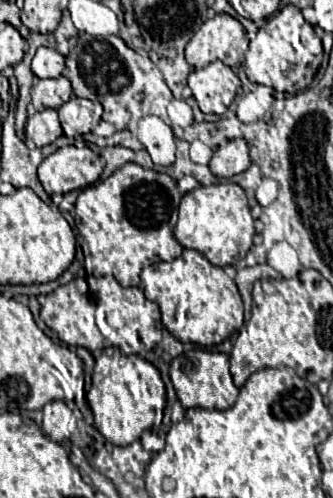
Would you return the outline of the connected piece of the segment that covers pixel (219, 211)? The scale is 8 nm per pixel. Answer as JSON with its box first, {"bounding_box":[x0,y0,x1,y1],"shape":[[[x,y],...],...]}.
{"bounding_box":[173,182,255,266],"shape":[[[227,182],[199,186],[187,192],[179,204],[179,220],[173,228],[173,234],[183,248],[199,250],[215,266],[237,264],[249,252],[255,236],[245,190],[239,184]]]}

